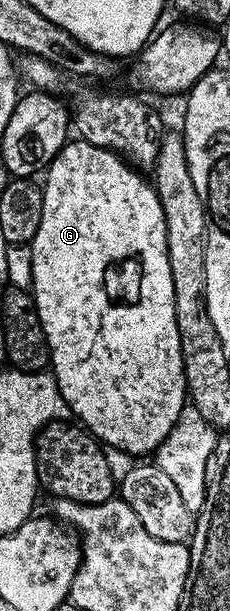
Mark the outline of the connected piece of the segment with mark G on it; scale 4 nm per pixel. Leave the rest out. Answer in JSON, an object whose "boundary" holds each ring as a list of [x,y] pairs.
{"boundary":[[[82,139],[68,140],[63,150],[47,166],[45,176],[47,182],[42,182],[41,185],[43,190],[41,227],[37,227],[37,235],[31,240],[29,248],[33,255],[31,289],[37,315],[41,319],[41,327],[45,331],[45,339],[51,352],[50,372],[54,373],[57,387],[65,403],[71,408],[72,414],[96,441],[107,447],[112,445],[123,453],[154,454],[169,435],[169,431],[173,431],[173,423],[177,423],[177,415],[181,415],[183,406],[188,400],[187,380],[183,374],[183,352],[175,314],[173,271],[169,271],[165,215],[161,211],[161,203],[155,194],[154,184],[148,178],[146,181],[143,178],[146,176],[140,170],[128,165],[118,153],[91,145]]]}

